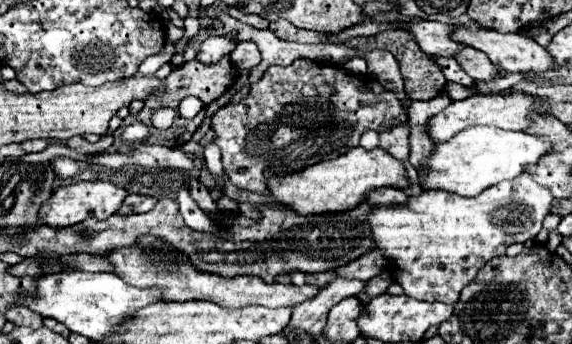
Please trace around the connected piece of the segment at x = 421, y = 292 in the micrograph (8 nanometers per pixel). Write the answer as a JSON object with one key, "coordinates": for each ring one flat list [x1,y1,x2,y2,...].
{"coordinates":[[521,173,515,179,501,181,495,187,485,189,477,197,461,197,449,191,423,191,417,197,409,197,405,205,373,205,369,215,373,249,383,257,391,257,393,279,405,291,405,295,417,301,441,301,455,305,461,289,475,279,481,265,493,257,505,253,513,243,525,243,535,239,541,231,541,223,549,213,553,195,549,189,541,187,531,175]]}

